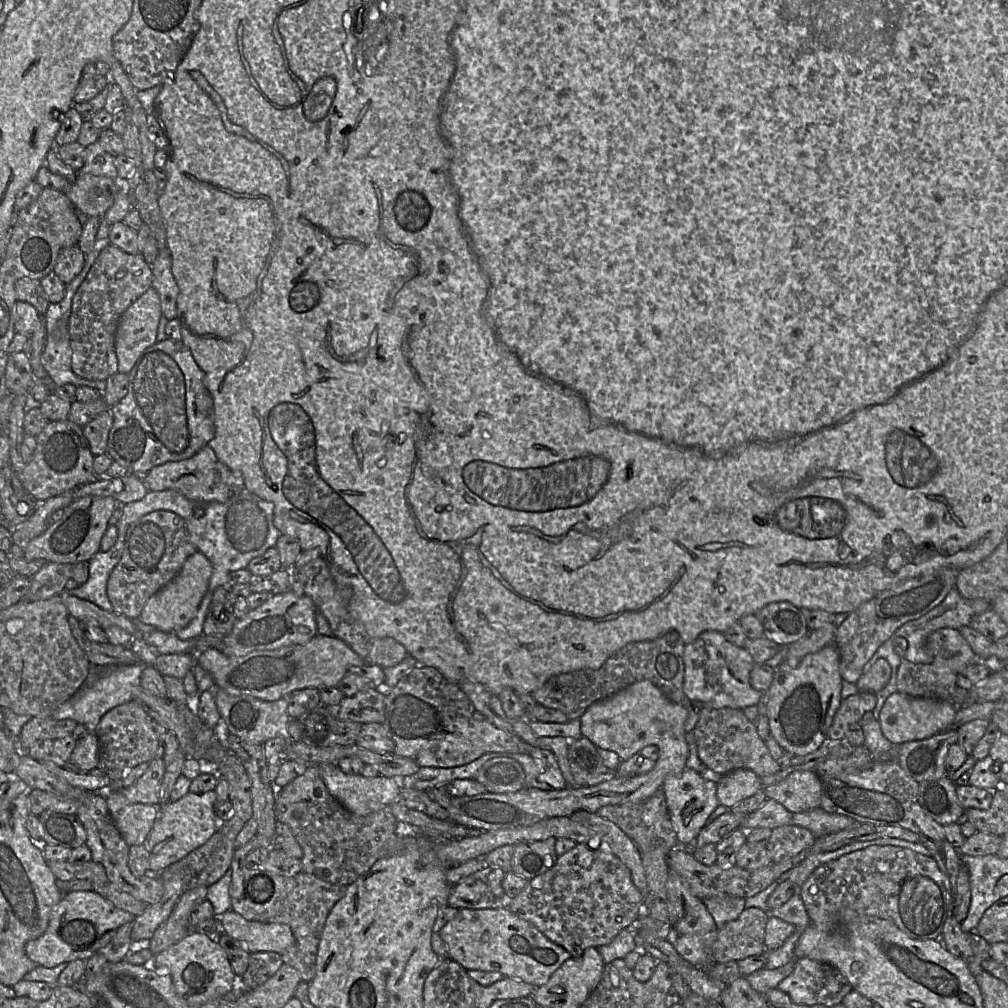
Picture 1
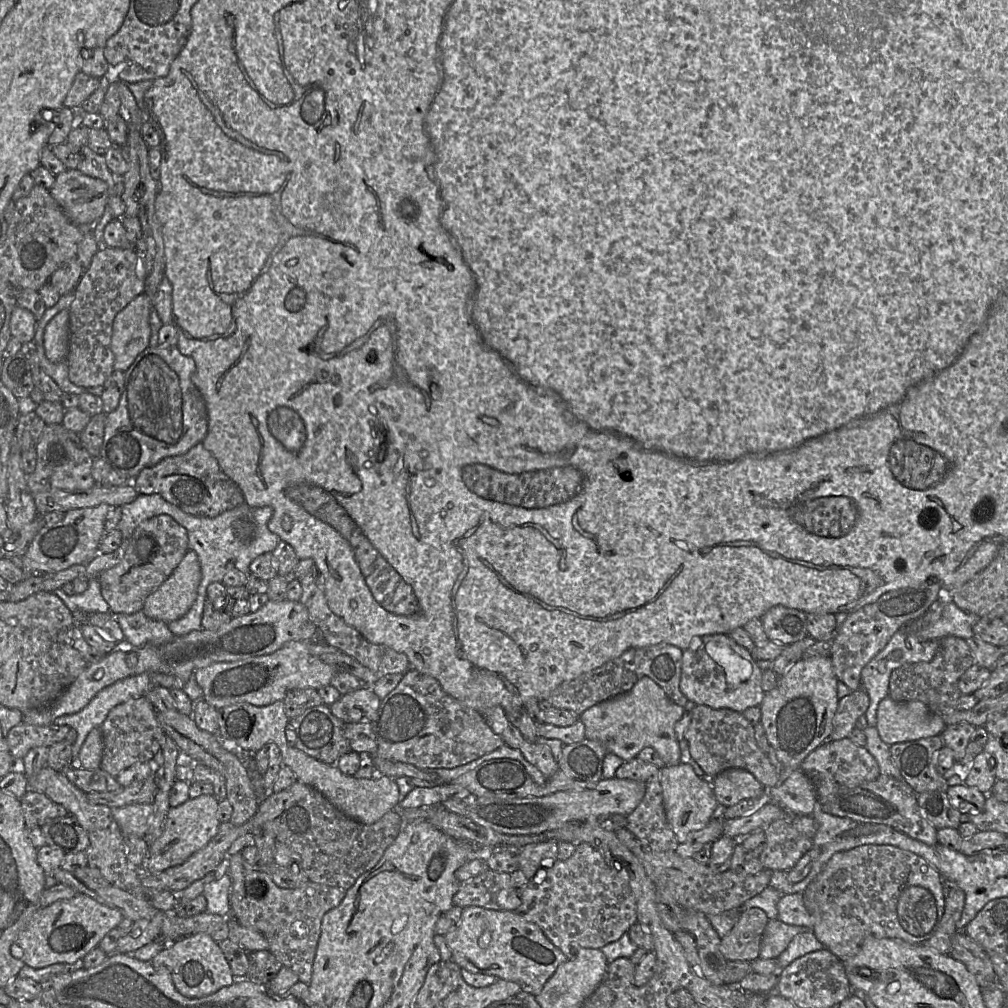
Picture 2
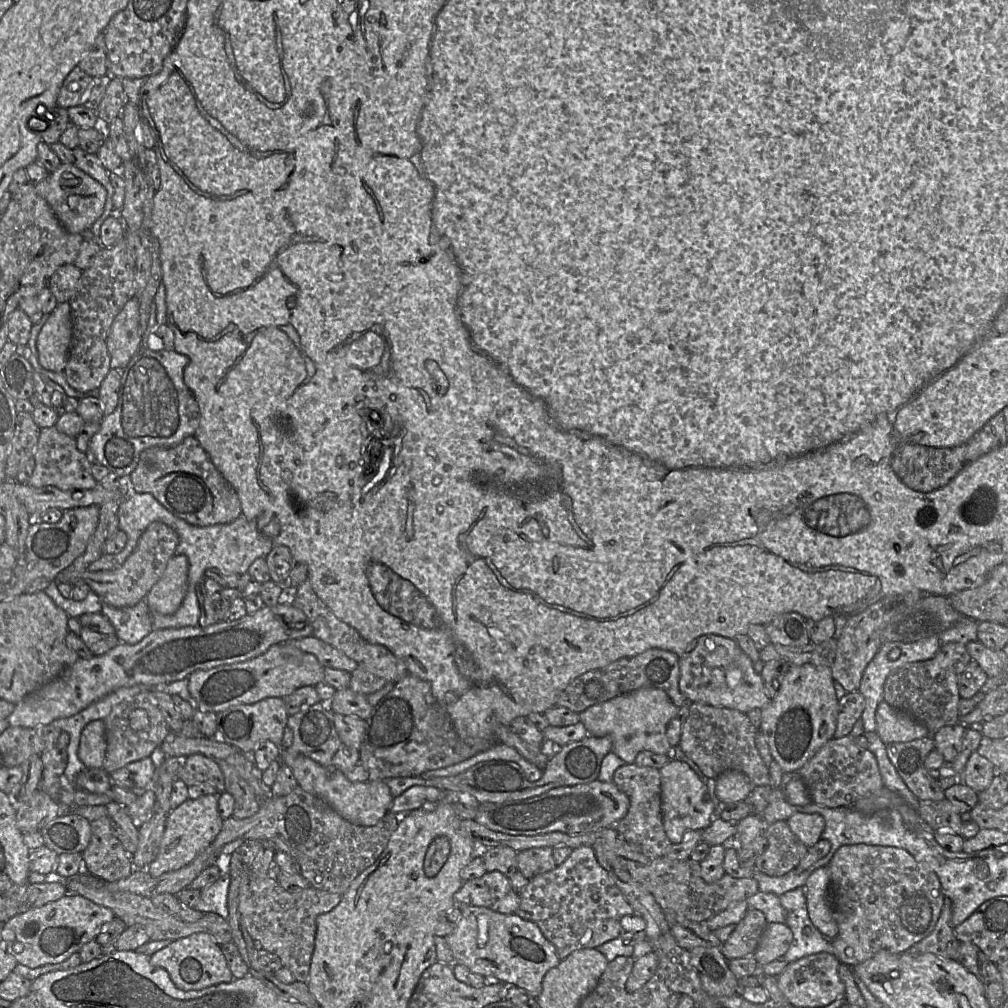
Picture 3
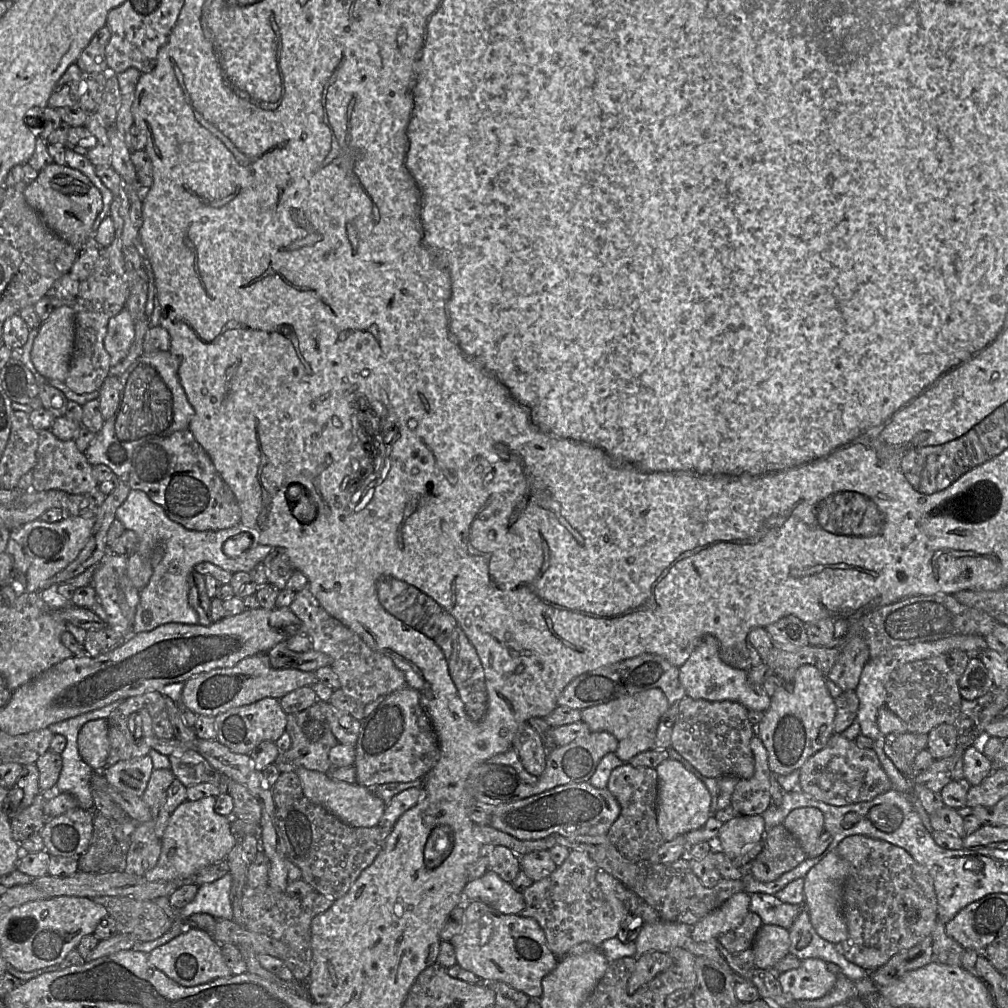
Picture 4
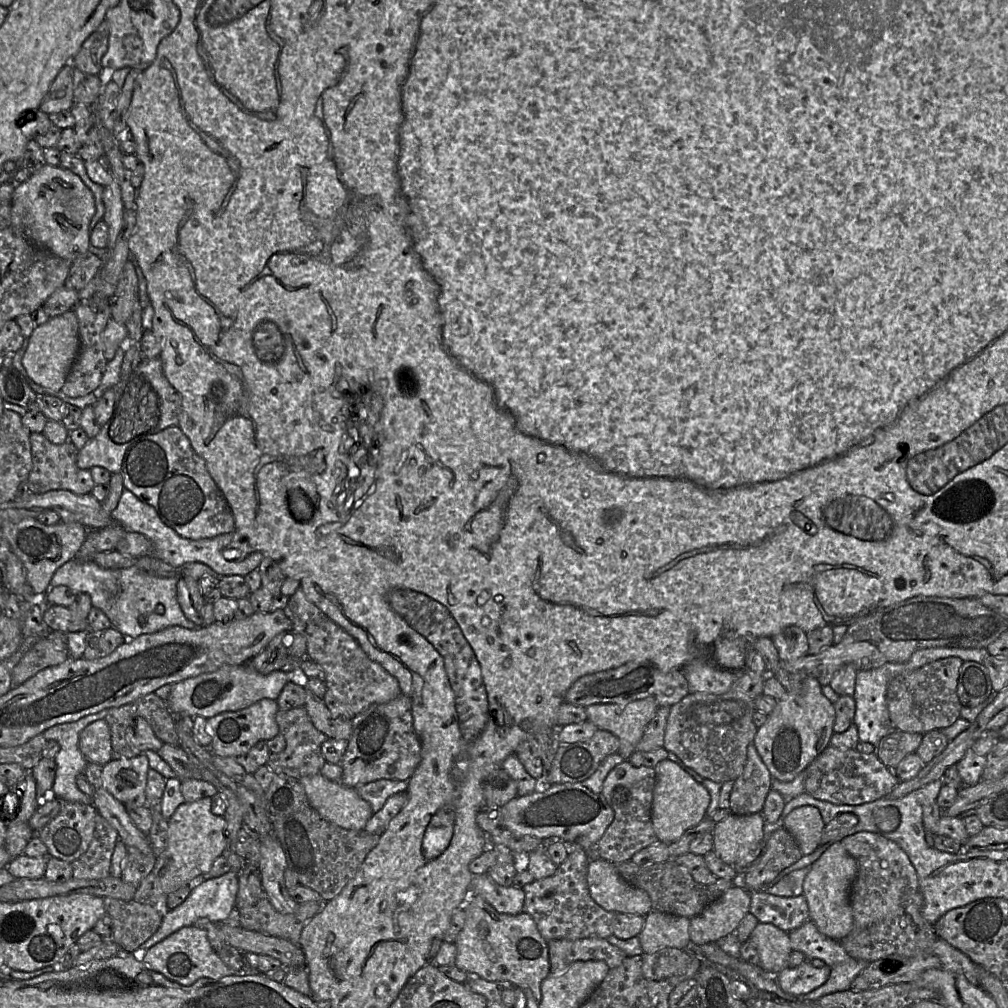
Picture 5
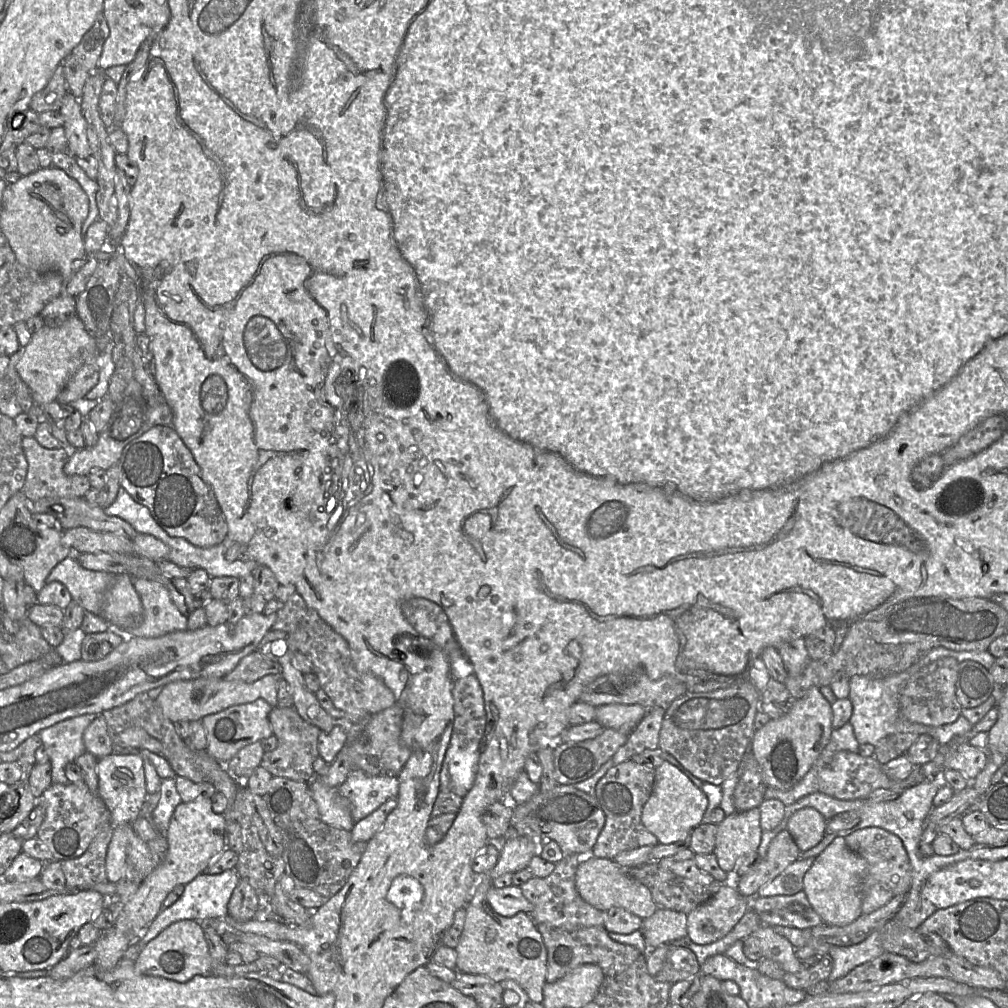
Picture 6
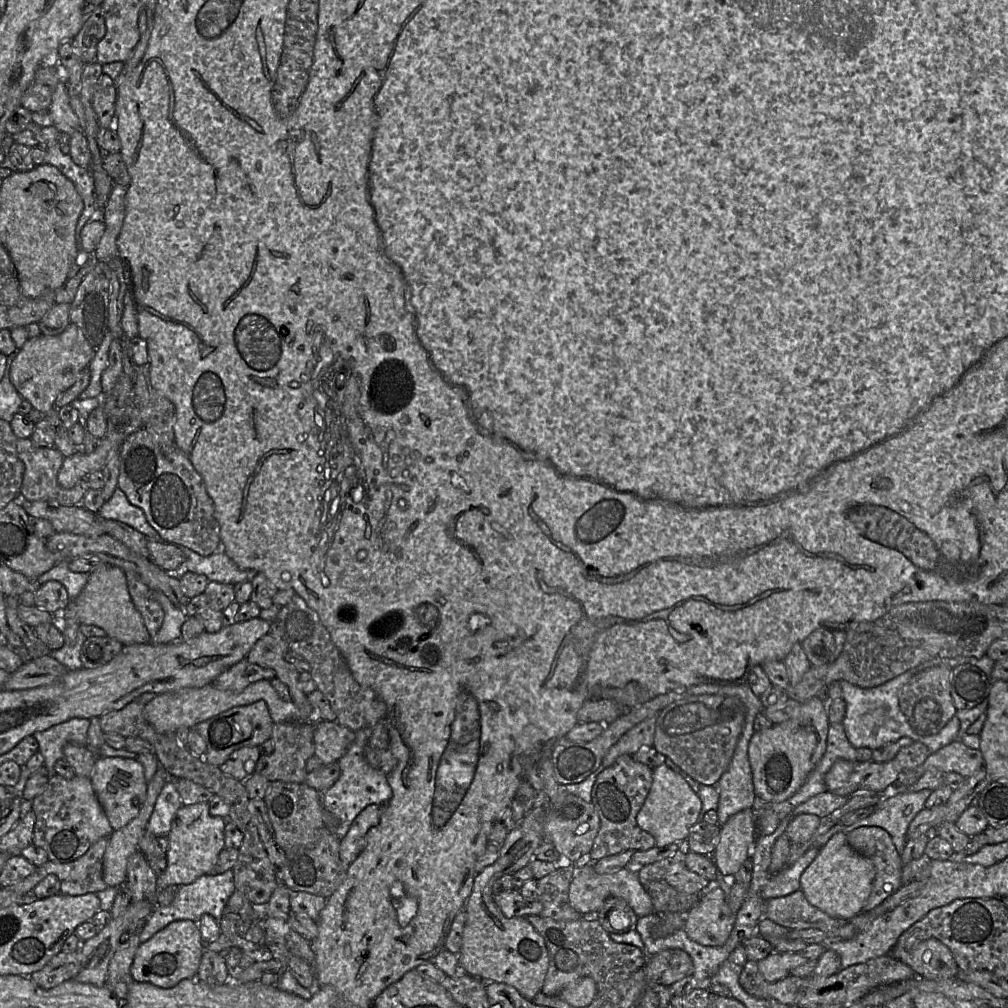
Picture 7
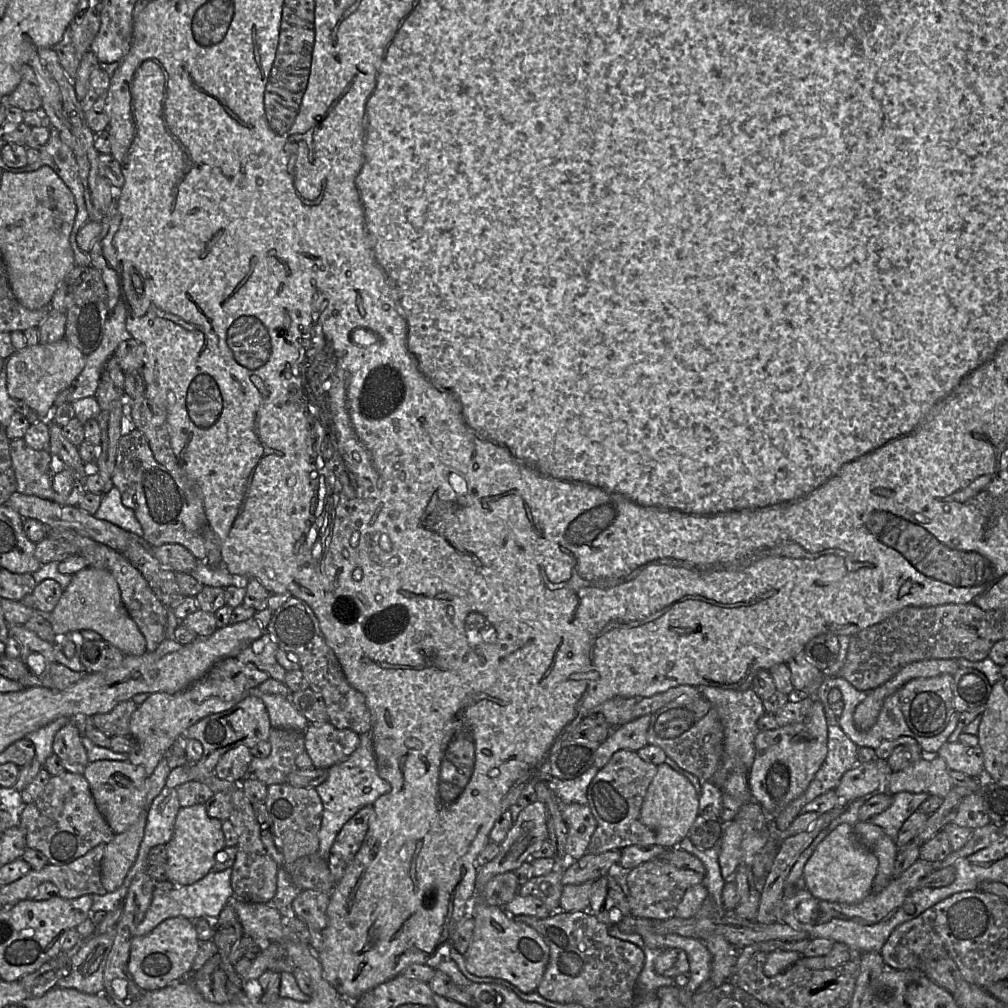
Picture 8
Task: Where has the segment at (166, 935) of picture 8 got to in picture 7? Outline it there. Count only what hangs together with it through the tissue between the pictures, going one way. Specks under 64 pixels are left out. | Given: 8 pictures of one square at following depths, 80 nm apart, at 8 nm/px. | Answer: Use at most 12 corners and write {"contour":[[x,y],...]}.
{"contour":[[173,921],[139,945],[130,973],[162,988],[197,975],[198,923]]}

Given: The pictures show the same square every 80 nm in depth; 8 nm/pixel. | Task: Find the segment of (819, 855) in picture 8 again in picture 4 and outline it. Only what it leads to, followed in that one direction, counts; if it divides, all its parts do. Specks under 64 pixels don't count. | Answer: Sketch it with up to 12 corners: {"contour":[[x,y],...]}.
{"contour":[[834,850],[804,877],[805,908],[820,937],[848,935],[847,861]]}

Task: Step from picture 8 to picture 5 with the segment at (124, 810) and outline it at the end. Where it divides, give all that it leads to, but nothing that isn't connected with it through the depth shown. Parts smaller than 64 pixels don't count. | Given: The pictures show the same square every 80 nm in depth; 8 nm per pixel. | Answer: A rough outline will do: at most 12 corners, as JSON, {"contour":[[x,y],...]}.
{"contour":[[145,754],[102,767],[104,788],[122,804],[147,804]]}

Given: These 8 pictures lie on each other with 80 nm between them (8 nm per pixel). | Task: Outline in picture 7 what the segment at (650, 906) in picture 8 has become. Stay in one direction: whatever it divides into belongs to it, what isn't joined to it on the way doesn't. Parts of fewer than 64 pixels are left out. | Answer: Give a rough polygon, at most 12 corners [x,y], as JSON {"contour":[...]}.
{"contour":[[689,848],[635,867],[640,883],[664,880],[680,893],[698,893],[709,880],[685,865]]}

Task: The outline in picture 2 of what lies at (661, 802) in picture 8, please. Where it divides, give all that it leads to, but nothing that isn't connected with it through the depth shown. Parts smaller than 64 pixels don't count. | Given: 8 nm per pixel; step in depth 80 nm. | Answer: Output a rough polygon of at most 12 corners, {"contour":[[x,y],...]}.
{"contour":[[690,764],[661,769],[667,820],[678,843],[703,829],[718,802]]}

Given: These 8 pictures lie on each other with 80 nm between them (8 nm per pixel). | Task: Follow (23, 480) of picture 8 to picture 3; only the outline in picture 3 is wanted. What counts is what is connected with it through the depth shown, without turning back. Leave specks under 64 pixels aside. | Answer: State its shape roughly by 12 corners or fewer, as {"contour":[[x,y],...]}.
{"contour":[[55,426],[41,429],[30,487],[93,489],[91,457]]}

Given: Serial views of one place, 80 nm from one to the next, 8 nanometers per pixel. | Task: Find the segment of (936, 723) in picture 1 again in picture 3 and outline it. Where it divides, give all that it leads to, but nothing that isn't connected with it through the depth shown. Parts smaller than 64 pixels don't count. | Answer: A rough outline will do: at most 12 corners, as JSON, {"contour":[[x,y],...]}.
{"contour":[[886,701],[876,710],[885,744],[930,735],[924,725]]}

